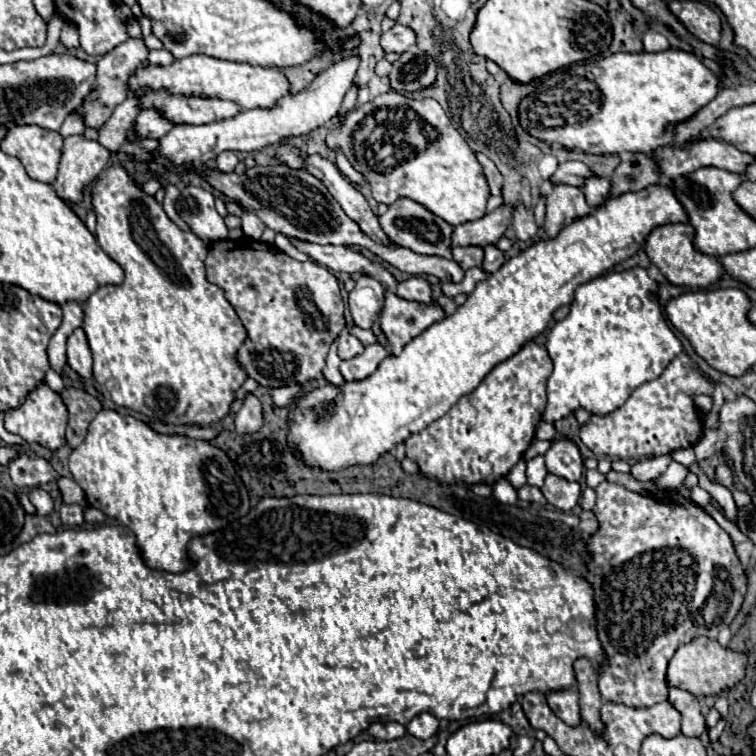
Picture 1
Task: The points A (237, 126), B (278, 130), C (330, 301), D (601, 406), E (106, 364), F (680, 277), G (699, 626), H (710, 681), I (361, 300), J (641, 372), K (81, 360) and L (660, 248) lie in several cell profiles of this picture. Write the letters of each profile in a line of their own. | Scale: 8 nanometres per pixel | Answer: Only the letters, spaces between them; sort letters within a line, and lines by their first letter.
A B
C
D J
E
F L
G
H
I
K

